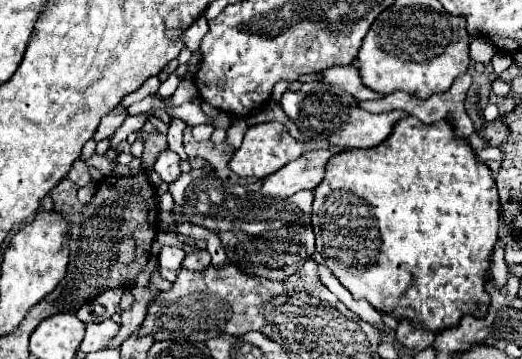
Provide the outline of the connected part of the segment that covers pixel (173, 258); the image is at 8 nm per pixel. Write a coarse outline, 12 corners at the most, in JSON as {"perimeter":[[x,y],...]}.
{"perimeter":[[162,245],[160,267],[180,269],[184,259],[182,247]]}

